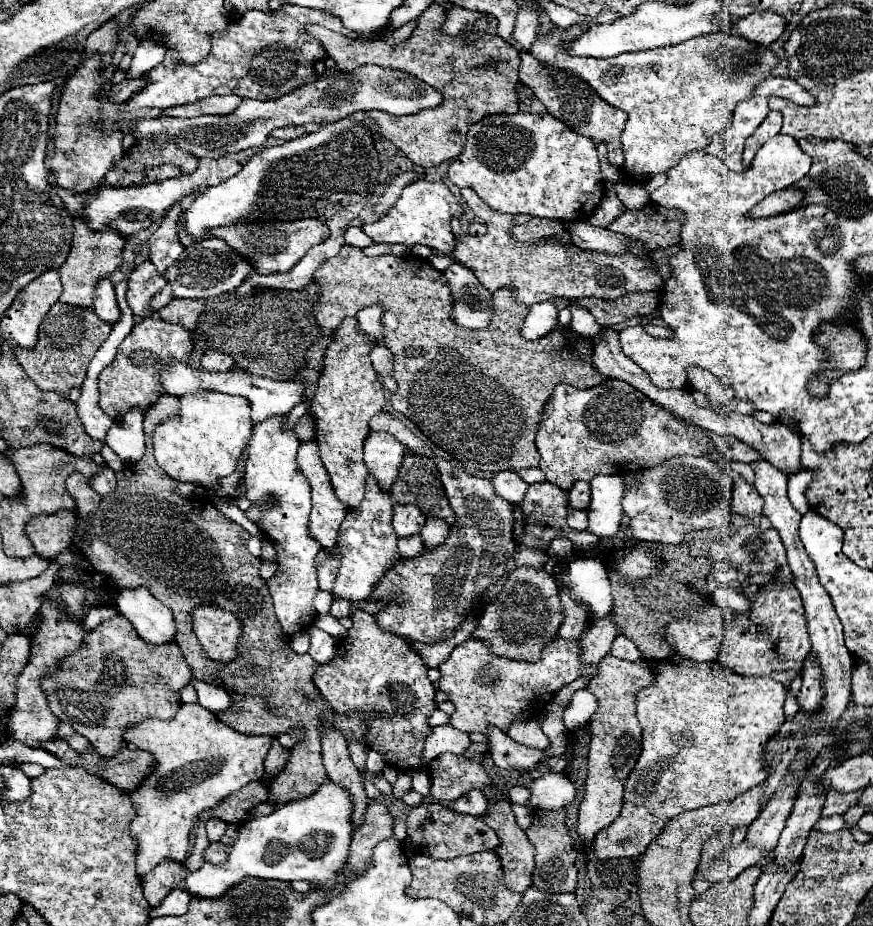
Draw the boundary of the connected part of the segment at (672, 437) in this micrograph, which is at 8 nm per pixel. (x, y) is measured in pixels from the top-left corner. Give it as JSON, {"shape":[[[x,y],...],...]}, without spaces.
{"shape":[[[608,380],[596,388],[580,390],[568,384],[556,386],[552,398],[548,400],[542,422],[536,434],[536,448],[542,456],[540,470],[546,474],[546,480],[570,490],[576,480],[590,482],[596,474],[630,474],[644,468],[660,466],[674,456],[706,456],[715,445],[703,430],[698,430],[695,425],[684,426],[674,420],[664,408],[650,402],[644,394],[638,394],[634,386],[622,380]]]}

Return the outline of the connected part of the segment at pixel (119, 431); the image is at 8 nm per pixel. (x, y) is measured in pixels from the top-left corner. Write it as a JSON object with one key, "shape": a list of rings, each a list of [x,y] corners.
{"shape":[[[130,410],[120,422],[110,428],[106,444],[120,456],[122,462],[134,462],[144,456],[146,446],[143,421],[142,410]]]}

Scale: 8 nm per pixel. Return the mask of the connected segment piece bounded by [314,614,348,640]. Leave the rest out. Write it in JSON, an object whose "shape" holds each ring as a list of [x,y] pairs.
{"shape":[[[318,614],[314,624],[318,624],[324,632],[328,632],[334,640],[346,640],[348,636],[348,630],[332,614]]]}

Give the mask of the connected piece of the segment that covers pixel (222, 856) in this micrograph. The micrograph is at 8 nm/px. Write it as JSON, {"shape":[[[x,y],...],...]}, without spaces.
{"shape":[[[214,842],[214,844],[210,844],[210,846],[206,848],[204,858],[206,858],[206,862],[210,862],[210,864],[224,864],[224,862],[228,860],[230,850],[232,850],[232,846],[230,846],[230,844]]]}

